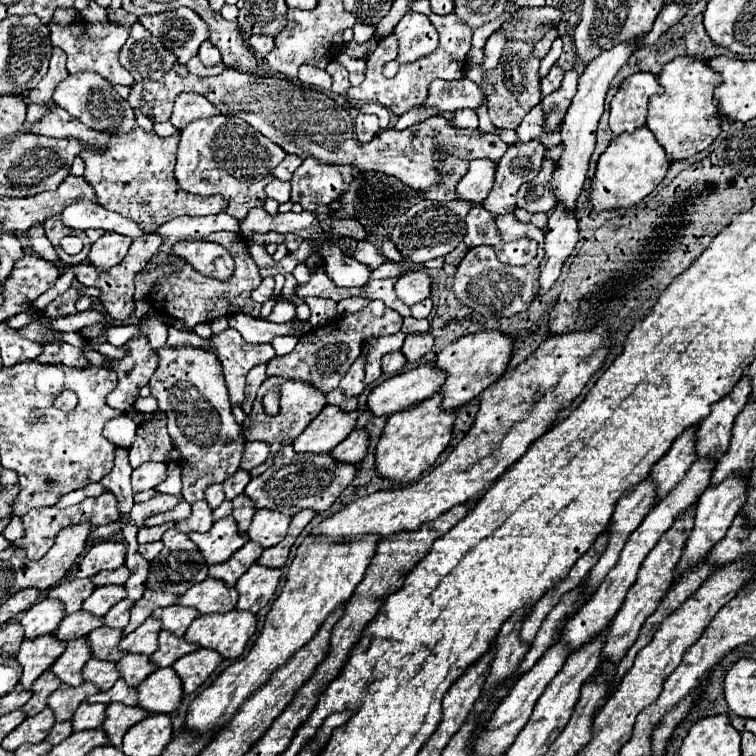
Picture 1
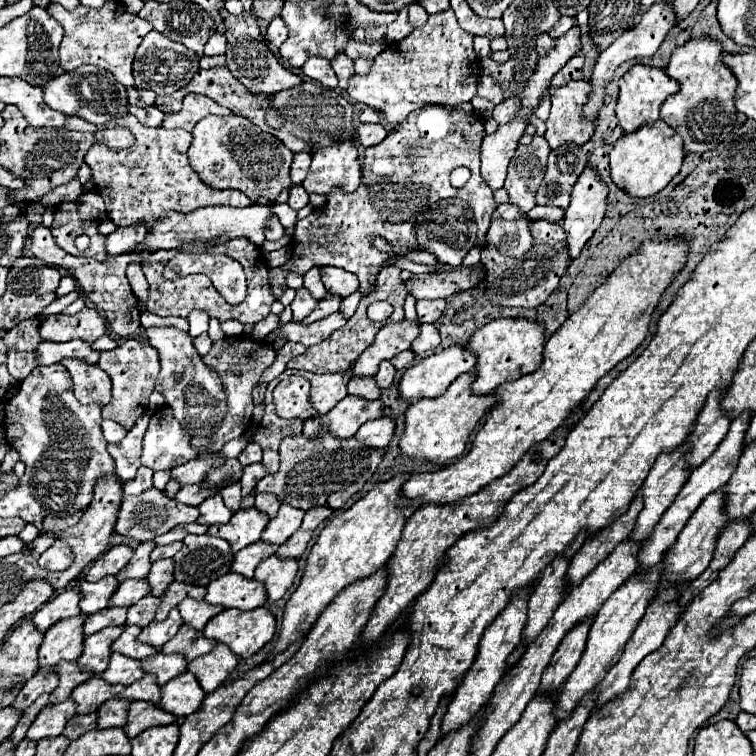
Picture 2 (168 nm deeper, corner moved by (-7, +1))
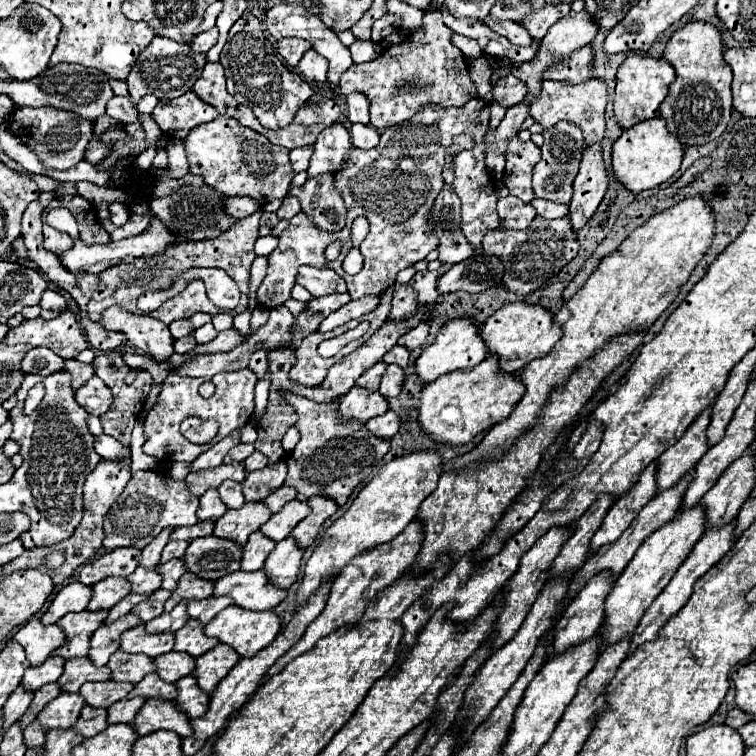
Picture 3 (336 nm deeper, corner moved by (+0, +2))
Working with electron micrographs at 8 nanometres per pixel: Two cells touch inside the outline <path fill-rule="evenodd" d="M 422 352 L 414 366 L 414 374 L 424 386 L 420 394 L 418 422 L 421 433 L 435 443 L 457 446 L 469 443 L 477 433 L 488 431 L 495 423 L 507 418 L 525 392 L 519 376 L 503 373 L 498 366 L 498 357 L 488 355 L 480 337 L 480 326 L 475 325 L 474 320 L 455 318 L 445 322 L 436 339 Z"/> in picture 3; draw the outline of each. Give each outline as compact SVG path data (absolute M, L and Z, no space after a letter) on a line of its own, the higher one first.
M455 318L445 322L436 339L422 352L415 361L414 374L422 381L423 386L434 383L442 375L475 367L488 355L487 347L480 337L480 326L467 318Z
M487 355L479 365L470 369L457 370L442 375L441 378L424 386L420 394L418 422L421 433L435 441L435 443L448 443L449 445L463 445L482 431L488 431L495 423L500 423L510 415L518 400L523 396L525 386L518 375L503 373L498 366L498 357Z

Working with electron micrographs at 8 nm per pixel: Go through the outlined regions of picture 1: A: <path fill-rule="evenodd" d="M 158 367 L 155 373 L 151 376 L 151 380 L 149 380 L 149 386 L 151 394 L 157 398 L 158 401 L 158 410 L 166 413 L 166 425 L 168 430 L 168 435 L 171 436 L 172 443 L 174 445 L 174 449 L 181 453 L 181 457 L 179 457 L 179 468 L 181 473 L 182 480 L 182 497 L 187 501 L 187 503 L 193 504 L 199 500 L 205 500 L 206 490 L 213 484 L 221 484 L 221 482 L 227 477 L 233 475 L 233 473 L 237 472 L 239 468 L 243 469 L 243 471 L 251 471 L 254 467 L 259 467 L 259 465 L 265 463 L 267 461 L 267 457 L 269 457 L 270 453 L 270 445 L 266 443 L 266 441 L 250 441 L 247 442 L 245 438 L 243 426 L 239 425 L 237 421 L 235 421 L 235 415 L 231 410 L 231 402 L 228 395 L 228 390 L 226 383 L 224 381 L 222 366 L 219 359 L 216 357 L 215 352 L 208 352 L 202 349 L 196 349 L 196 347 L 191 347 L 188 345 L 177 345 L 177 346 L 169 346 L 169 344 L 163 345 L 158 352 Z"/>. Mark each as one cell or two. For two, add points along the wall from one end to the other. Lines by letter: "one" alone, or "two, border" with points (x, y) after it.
A: two, border (247, 442), (239, 461), (240, 467)

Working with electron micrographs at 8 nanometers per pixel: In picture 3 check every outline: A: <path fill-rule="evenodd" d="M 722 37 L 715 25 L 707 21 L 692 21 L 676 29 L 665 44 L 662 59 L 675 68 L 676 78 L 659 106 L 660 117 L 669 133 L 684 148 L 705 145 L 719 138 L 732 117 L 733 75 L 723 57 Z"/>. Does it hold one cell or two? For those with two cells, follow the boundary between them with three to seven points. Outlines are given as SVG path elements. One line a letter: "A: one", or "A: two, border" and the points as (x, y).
A: one

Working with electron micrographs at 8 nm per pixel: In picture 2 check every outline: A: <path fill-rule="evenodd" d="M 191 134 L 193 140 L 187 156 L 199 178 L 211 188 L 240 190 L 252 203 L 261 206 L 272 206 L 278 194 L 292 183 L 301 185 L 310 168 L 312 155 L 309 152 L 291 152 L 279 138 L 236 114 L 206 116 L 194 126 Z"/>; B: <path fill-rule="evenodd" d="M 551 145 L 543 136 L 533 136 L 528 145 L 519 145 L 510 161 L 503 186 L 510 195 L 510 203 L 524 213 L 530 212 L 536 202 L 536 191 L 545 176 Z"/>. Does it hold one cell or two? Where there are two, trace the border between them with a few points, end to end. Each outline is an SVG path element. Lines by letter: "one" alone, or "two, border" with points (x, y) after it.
A: two, border (294, 153), (289, 170), (292, 182)
B: one

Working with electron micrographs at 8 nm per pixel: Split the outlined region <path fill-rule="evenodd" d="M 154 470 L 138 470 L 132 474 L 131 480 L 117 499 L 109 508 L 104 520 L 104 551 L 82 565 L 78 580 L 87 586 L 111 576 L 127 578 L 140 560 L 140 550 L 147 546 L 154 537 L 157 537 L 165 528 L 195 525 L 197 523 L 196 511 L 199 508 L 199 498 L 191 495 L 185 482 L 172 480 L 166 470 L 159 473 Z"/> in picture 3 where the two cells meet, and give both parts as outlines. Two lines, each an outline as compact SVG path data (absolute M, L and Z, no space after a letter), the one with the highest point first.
M159 468L138 470L137 473L132 474L123 494L109 508L103 526L105 551L117 548L142 550L165 528L197 523L196 511L199 508L199 498L189 493L183 480L174 481L166 470L163 470L163 473L159 473L159 470Z
M117 548L103 551L82 565L78 580L87 586L111 576L127 578L140 560L140 550L134 548Z

